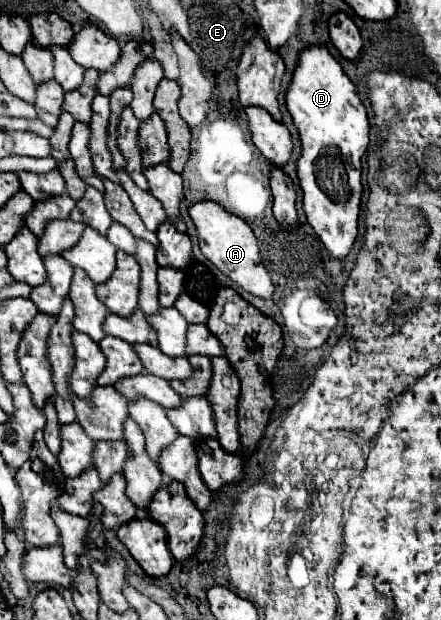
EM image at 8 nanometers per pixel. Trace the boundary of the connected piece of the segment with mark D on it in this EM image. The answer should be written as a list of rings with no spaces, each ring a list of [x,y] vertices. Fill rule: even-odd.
[[[308,47],[300,55],[292,85],[286,93],[286,107],[292,113],[302,141],[298,179],[304,191],[308,223],[324,243],[332,259],[344,259],[358,237],[362,201],[362,157],[370,145],[370,123],[364,103],[342,65],[326,47]]]

